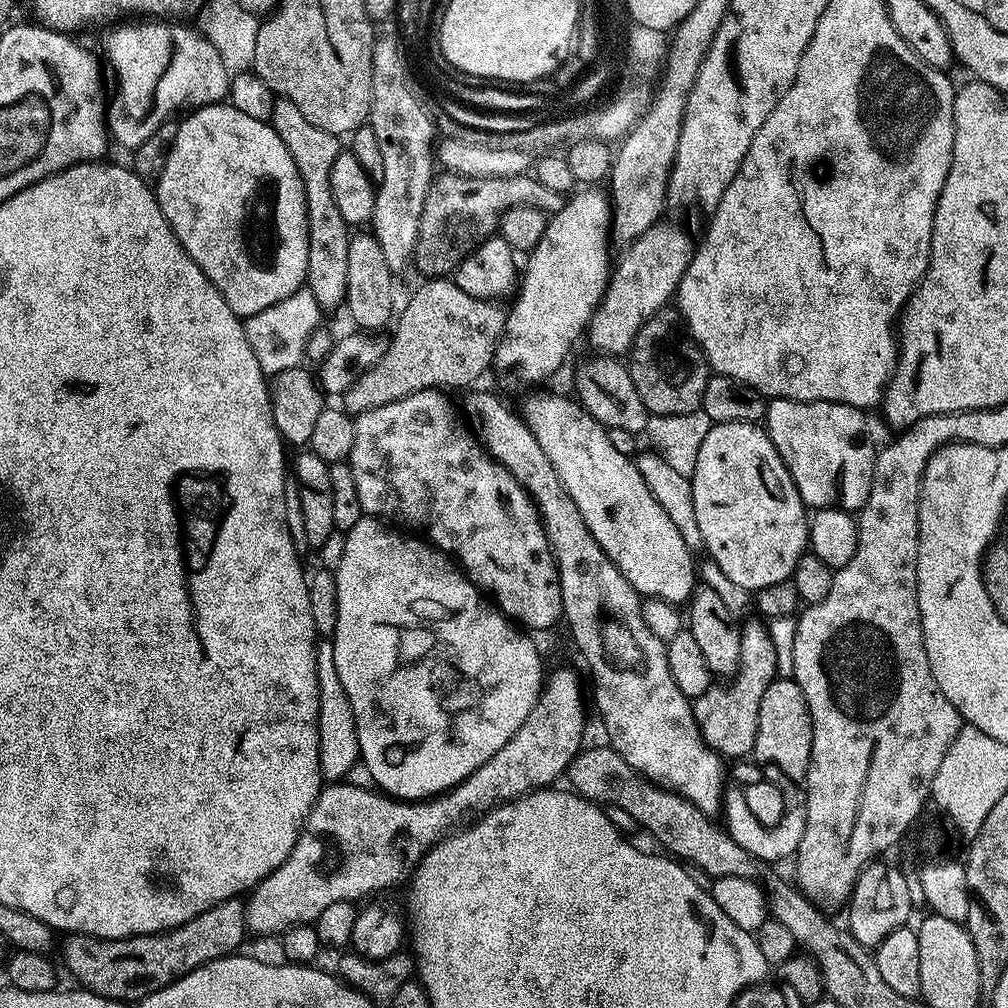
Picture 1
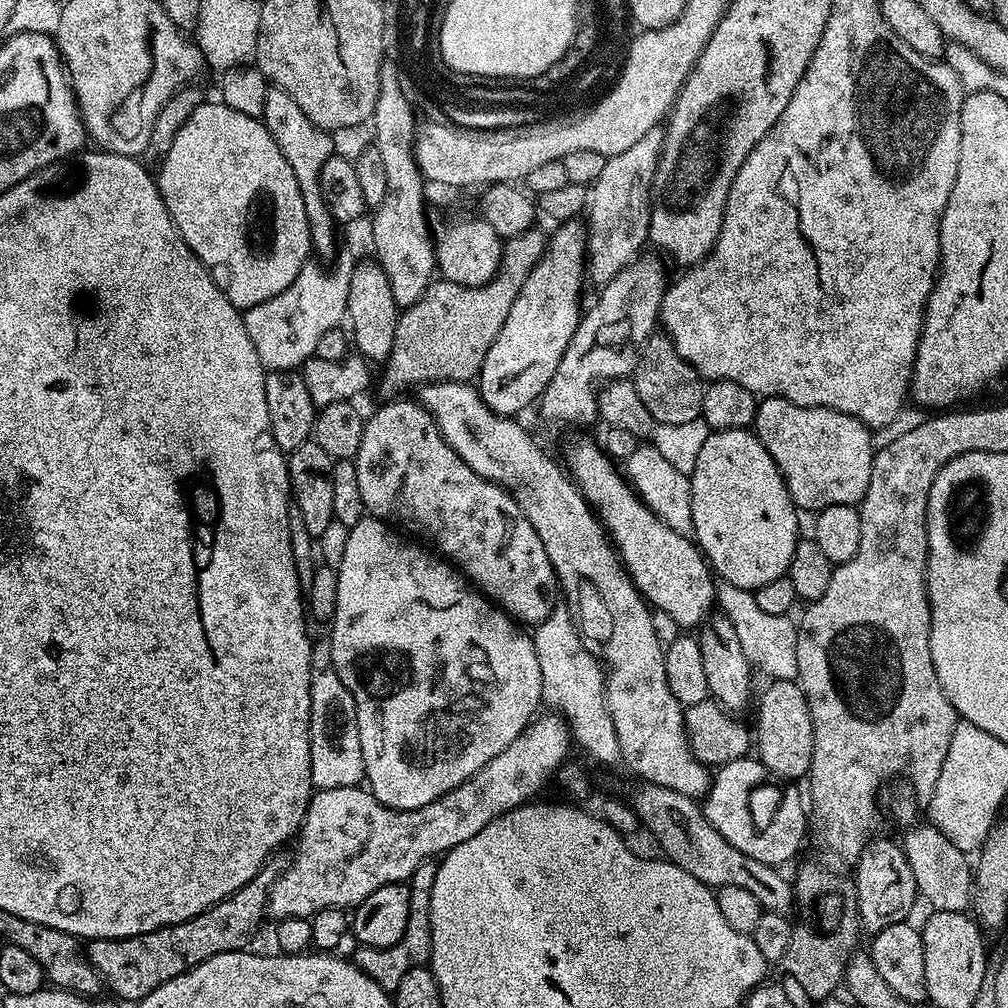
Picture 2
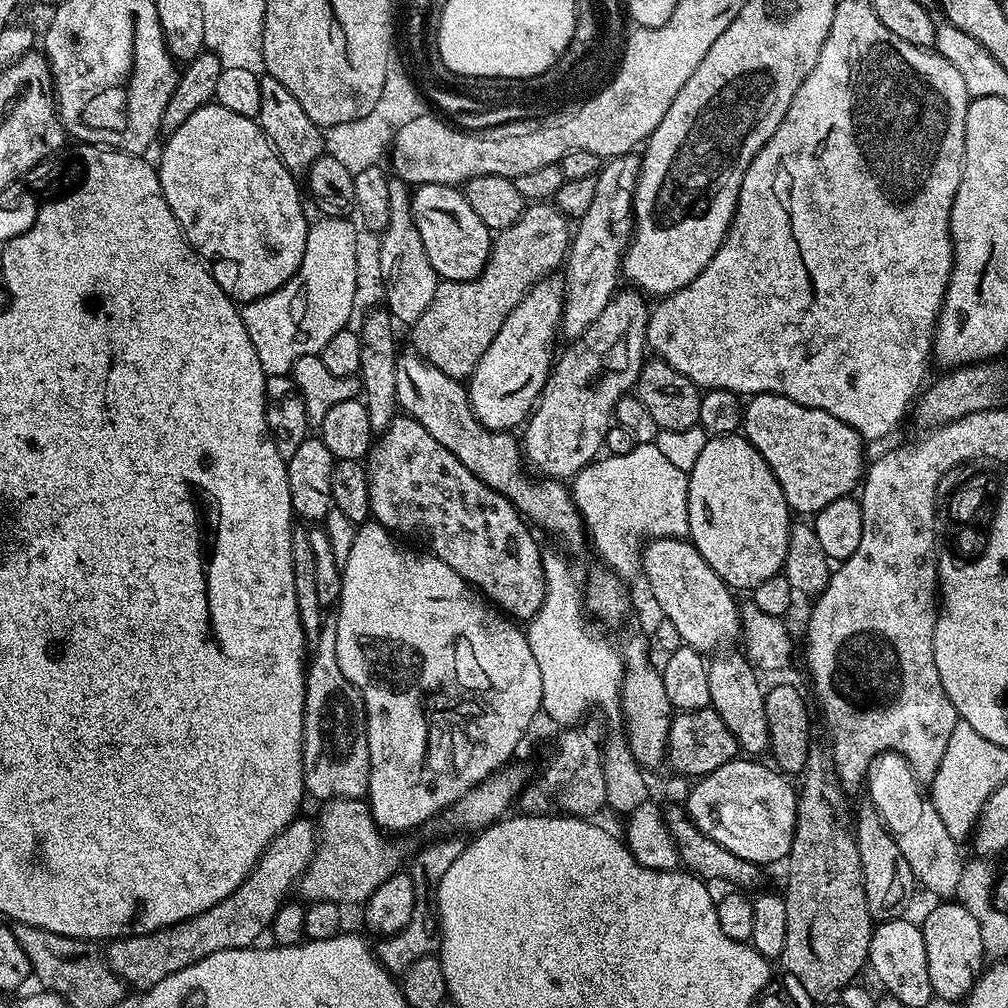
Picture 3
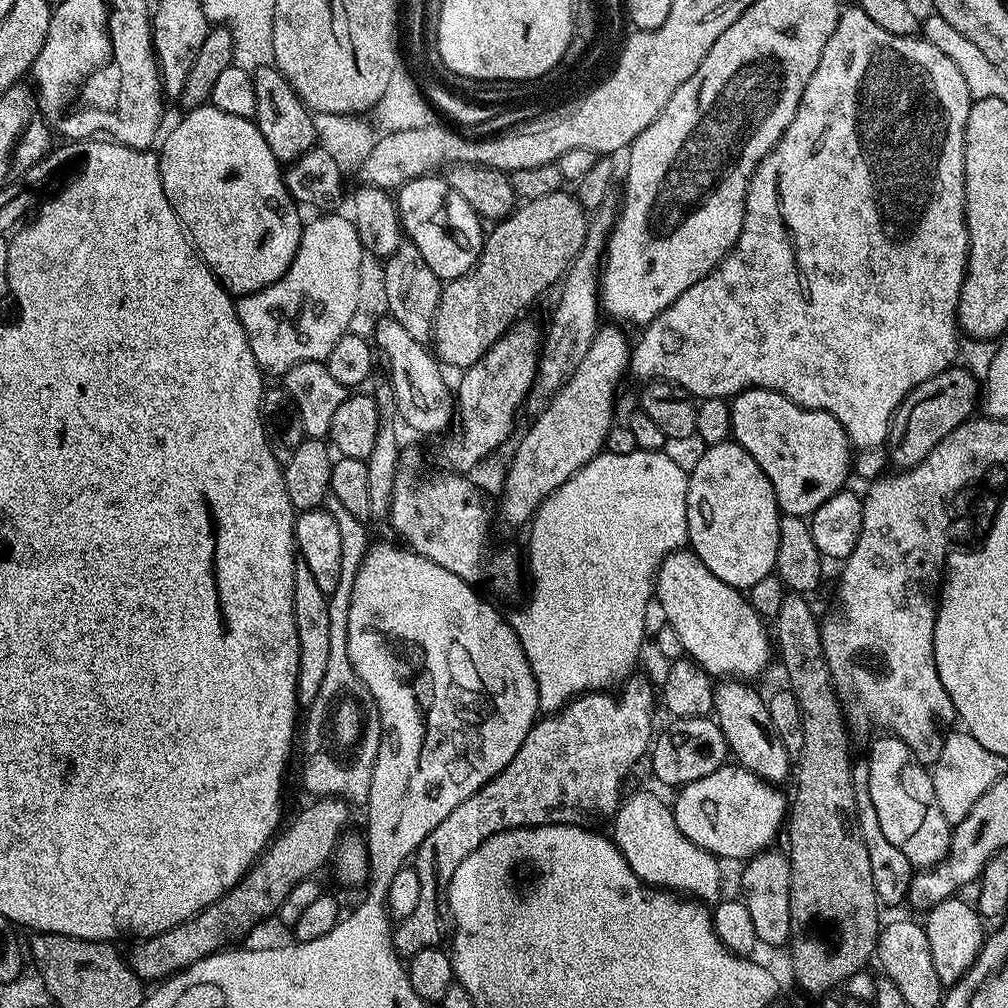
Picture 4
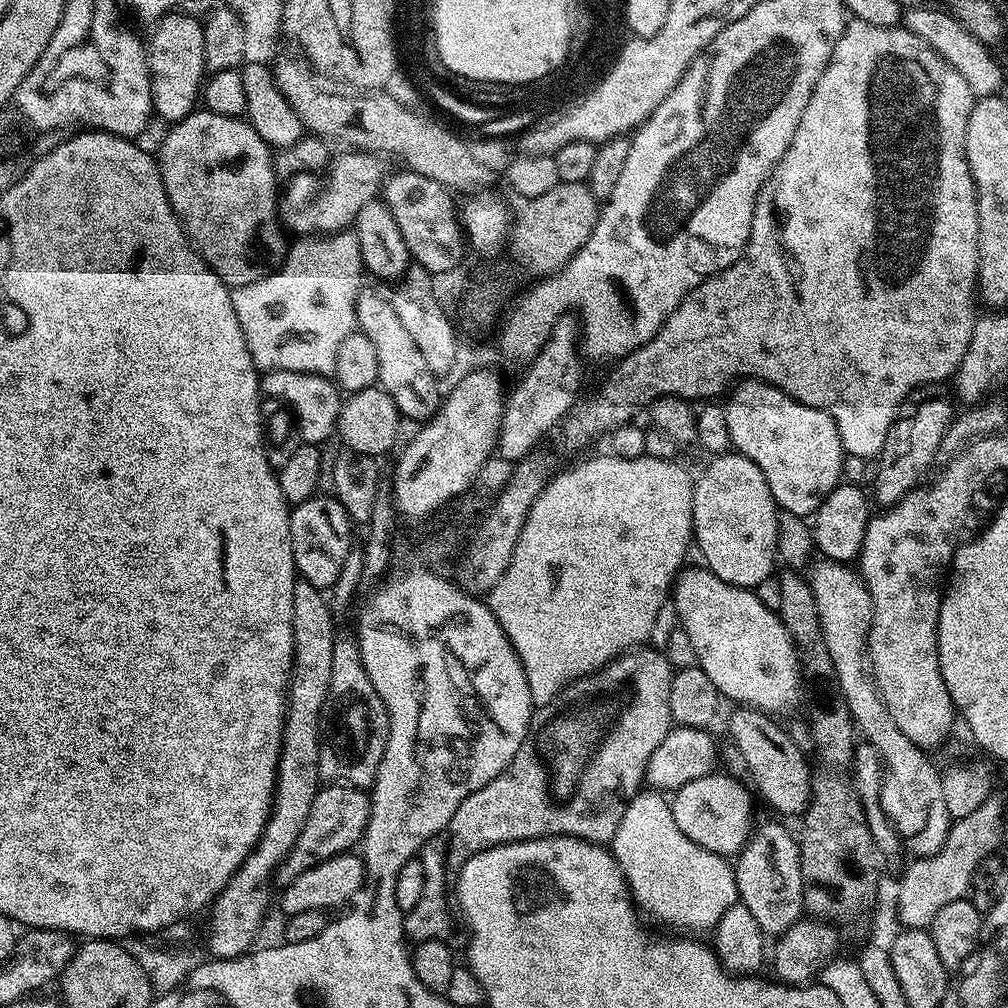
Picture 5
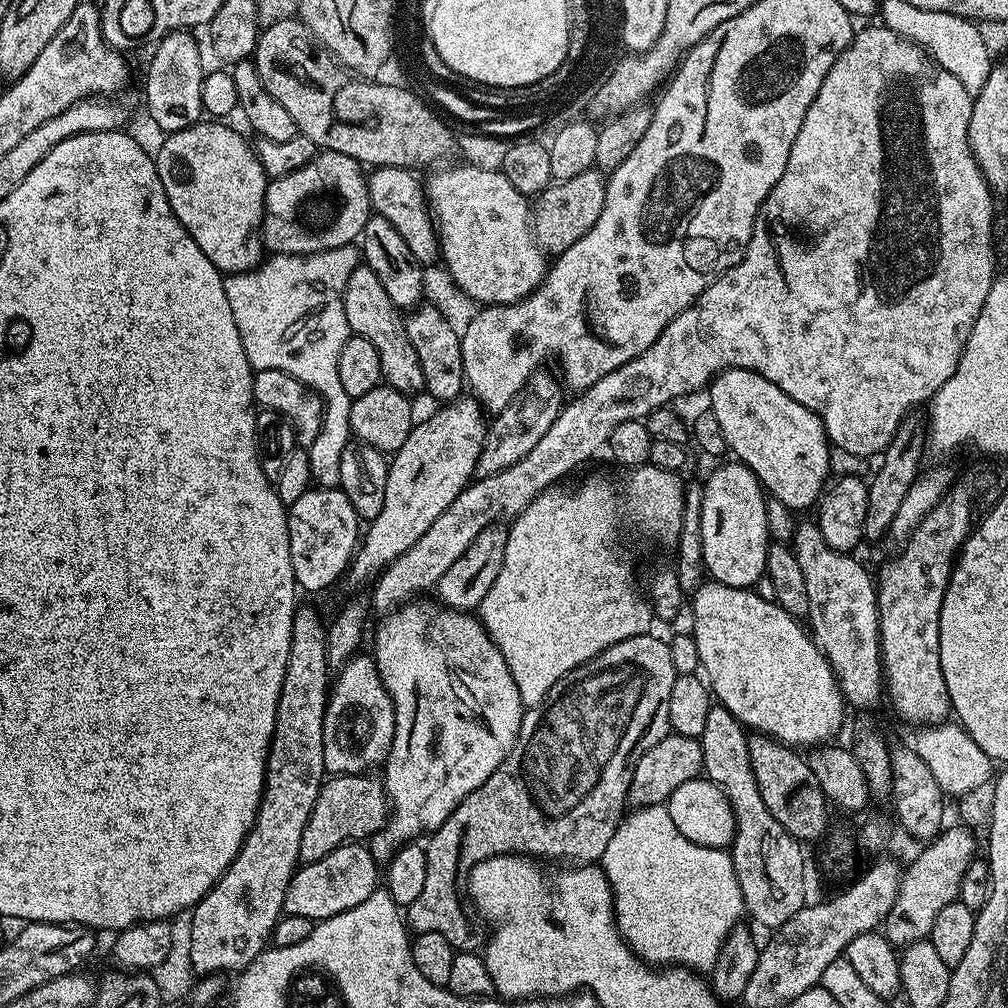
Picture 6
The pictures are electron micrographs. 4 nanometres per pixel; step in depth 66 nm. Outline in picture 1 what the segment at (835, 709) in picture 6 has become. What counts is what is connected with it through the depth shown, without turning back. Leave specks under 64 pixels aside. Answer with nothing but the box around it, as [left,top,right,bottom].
[522,392,698,606]

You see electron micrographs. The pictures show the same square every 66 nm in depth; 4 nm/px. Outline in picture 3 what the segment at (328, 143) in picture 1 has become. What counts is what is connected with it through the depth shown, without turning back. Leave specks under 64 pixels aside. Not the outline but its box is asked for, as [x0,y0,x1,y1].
[258,74,325,177]

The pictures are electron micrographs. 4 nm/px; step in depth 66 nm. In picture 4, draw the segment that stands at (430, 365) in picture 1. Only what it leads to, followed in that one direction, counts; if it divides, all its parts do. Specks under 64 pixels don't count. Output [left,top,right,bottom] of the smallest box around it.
[432,190,589,370]

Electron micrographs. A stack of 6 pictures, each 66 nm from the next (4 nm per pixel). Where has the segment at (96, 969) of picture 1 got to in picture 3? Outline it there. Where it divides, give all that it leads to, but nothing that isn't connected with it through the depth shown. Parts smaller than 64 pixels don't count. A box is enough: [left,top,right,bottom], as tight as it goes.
[106,819,317,990]

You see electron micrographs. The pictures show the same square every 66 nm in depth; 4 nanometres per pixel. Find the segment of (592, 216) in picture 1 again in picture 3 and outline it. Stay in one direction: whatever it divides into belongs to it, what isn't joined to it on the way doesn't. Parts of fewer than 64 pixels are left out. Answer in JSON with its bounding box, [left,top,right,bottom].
[466,274,564,432]

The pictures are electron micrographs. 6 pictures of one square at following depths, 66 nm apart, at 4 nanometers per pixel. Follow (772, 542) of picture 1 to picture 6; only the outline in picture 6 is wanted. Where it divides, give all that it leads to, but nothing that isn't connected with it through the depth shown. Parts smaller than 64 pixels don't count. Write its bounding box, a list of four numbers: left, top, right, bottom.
[701,462,770,589]

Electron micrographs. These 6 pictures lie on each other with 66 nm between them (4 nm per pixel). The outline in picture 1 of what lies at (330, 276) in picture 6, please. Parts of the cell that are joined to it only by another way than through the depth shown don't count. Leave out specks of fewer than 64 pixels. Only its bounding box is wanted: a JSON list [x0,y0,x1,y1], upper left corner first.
[244,286,322,377]

